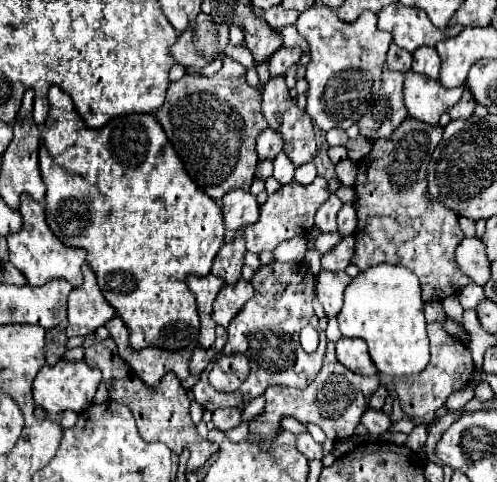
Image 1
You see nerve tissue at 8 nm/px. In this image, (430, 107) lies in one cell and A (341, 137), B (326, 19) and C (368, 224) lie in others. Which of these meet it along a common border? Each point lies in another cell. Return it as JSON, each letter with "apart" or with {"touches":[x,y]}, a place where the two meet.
{"A":"apart","B":"apart","C":{"touches":[422,121]}}

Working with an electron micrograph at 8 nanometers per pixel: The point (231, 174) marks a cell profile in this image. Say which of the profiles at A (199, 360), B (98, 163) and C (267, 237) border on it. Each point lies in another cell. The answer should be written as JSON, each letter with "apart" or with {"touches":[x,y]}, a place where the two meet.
{"A":"apart","B":{"touches":[181,160]},"C":"apart"}

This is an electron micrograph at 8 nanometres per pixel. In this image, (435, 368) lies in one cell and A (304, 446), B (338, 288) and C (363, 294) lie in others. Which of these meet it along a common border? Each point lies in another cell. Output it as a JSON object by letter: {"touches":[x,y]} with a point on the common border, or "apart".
{"A":"apart","B":"apart","C":{"touches":[428,360]}}

